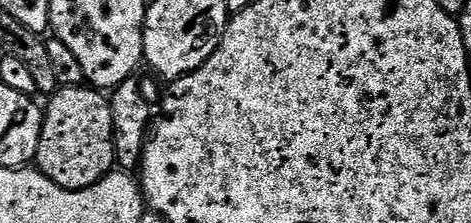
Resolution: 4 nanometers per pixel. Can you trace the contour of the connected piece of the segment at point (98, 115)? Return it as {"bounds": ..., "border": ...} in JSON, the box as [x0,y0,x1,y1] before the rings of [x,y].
{"bounds":[33,87,117,189],"border":[[[63,87],[48,101],[51,102],[45,105],[40,145],[33,160],[39,172],[63,189],[84,189],[112,172],[117,158],[110,100],[94,87]]]}

